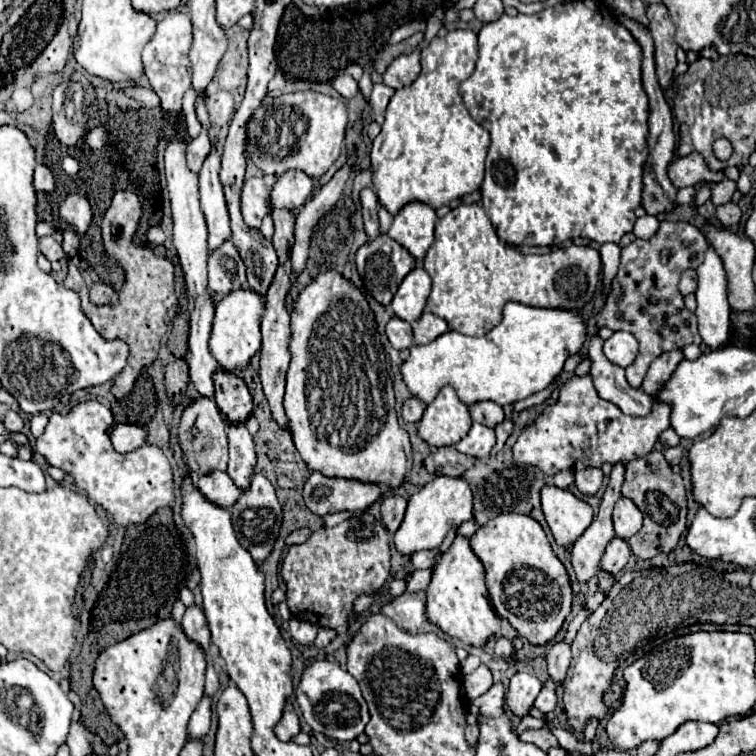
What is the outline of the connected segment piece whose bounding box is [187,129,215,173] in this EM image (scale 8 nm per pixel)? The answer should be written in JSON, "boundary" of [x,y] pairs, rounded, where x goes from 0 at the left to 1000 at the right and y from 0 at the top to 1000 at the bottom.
{"boundary":[[[269,171],[266,179],[261,184],[253,187],[250,197],[247,197],[247,218],[255,229],[263,229],[269,221],[269,213],[274,210],[274,205],[279,202],[284,187],[276,181],[276,173]]]}

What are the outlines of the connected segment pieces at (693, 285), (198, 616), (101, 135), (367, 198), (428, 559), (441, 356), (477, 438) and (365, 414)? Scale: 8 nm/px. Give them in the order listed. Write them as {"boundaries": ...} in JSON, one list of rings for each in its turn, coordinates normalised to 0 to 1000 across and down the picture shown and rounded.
{"boundaries":[[[[909,356],[909,358],[901,364],[898,385],[901,385],[903,390],[911,390],[911,388],[919,388],[919,385],[922,385],[922,361],[919,361],[917,356]]],[[[250,803],[242,813],[242,837],[263,853],[266,861],[276,861],[276,853],[279,853],[279,837],[276,837],[276,829],[274,829],[274,821],[271,821],[271,813],[263,803]]],[[[134,165],[126,168],[126,171],[120,171],[111,185],[112,192],[122,198],[134,197],[139,192],[139,187],[142,187],[142,173]]],[[[480,250],[478,253],[478,274],[480,274],[480,295],[483,295],[483,308],[488,316],[496,316],[501,311],[501,263],[496,250]]],[[[552,729],[544,734],[544,745],[549,753],[567,753],[573,747],[578,729]]],[[[671,401],[665,425],[639,446],[591,438],[565,456],[546,456],[530,493],[541,517],[562,533],[570,533],[589,509],[597,509],[615,536],[642,528],[673,536],[724,515],[745,491],[750,472],[769,467],[774,448],[776,430],[769,411]]],[[[626,560],[623,570],[602,589],[610,599],[626,602],[626,604],[644,604],[649,594],[655,591],[655,570],[644,562]]],[[[430,356],[422,358],[411,374],[393,390],[390,396],[390,406],[385,411],[385,454],[382,454],[382,467],[385,467],[385,483],[380,491],[380,517],[377,517],[377,546],[382,554],[382,567],[390,583],[393,597],[398,599],[401,610],[406,612],[406,618],[411,623],[422,623],[430,631],[459,631],[459,634],[475,634],[475,636],[491,636],[499,642],[515,642],[515,644],[528,644],[533,631],[541,628],[541,607],[545,606],[545,593],[541,581],[541,573],[536,567],[528,565],[525,557],[525,546],[522,546],[522,522],[520,522],[520,507],[517,499],[512,493],[512,472],[507,464],[507,454],[504,454],[504,443],[499,438],[499,425],[496,425],[496,414],[488,406],[483,390],[478,388],[475,380],[470,380],[470,374],[459,372],[446,356]]]]}

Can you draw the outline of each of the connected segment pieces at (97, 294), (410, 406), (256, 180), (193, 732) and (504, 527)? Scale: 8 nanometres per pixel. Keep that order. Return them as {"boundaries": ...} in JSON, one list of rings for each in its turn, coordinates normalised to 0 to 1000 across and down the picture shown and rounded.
{"boundaries":[[[[134,372],[120,377],[120,401],[126,401],[126,403],[152,403],[155,398],[157,398],[157,393],[149,385],[147,377],[139,377]]],[[[541,525],[533,530],[533,538],[530,538],[530,549],[538,560],[552,560],[557,554],[562,544],[562,536],[552,528],[552,525]]],[[[343,231],[343,234],[332,234],[321,242],[319,284],[329,300],[343,303],[348,287],[353,284],[356,255],[365,241],[366,235],[361,231]]],[[[271,919],[263,930],[263,938],[255,943],[253,948],[253,959],[250,959],[250,975],[258,978],[258,975],[269,975],[274,967],[276,967],[276,959],[279,959],[279,922]]],[[[663,679],[660,684],[644,689],[639,697],[634,697],[620,716],[623,716],[623,726],[628,729],[628,734],[636,739],[636,745],[642,750],[642,771],[644,771],[644,782],[649,790],[649,800],[657,808],[657,813],[663,819],[671,819],[676,824],[676,829],[689,843],[694,843],[700,851],[718,853],[718,851],[729,848],[755,808],[758,784],[755,784],[750,755],[747,755],[745,745],[737,739],[737,734],[731,731],[718,697],[700,681]]]]}

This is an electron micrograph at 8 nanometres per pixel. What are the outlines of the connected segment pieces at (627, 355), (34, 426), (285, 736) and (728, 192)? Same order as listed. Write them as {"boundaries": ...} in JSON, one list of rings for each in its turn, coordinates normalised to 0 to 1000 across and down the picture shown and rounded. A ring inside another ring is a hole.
{"boundaries":[[[[813,438],[800,451],[798,467],[800,467],[800,472],[808,480],[829,488],[840,478],[840,472],[845,467],[845,454],[843,454],[843,448],[835,440],[829,440],[829,438]]],[[[52,546],[52,549],[46,549],[46,552],[41,554],[41,573],[44,573],[46,578],[52,578],[52,575],[60,570],[62,557],[65,557],[62,546]]],[[[380,927],[377,930],[377,938],[374,938],[374,948],[372,954],[364,959],[364,972],[369,980],[382,980],[390,970],[396,970],[398,962],[396,962],[396,951],[390,946],[390,938],[388,933]]],[[[956,237],[954,242],[948,242],[948,245],[943,247],[943,255],[940,255],[940,266],[943,266],[946,271],[956,271],[956,269],[964,269],[972,253],[975,253],[975,242],[972,242],[972,239],[967,239],[967,237]]]]}

